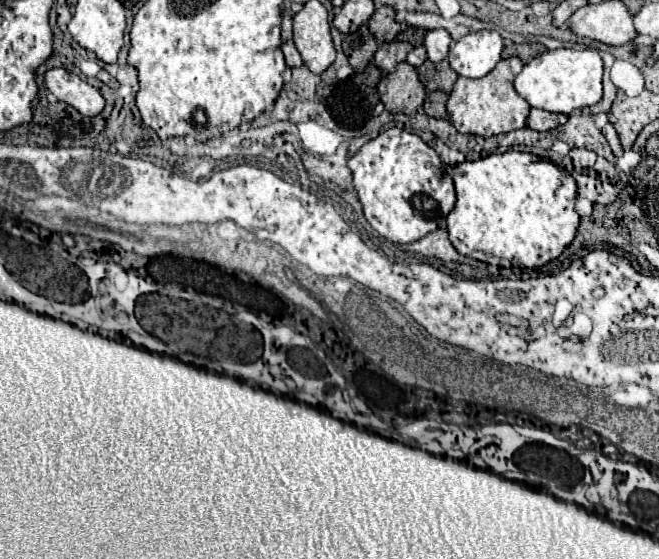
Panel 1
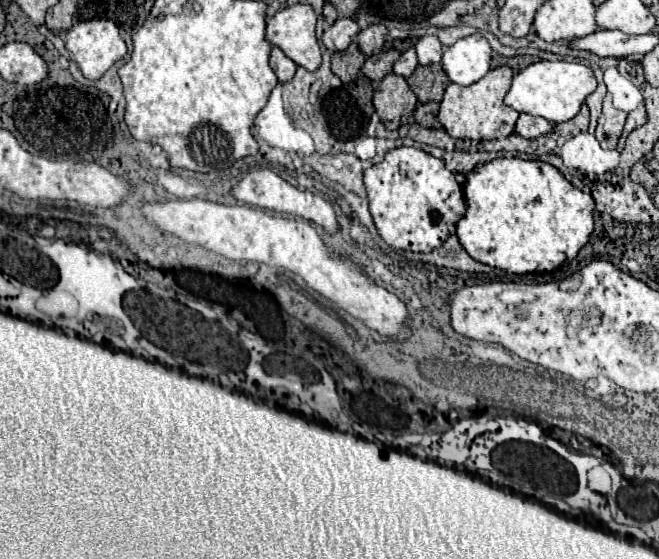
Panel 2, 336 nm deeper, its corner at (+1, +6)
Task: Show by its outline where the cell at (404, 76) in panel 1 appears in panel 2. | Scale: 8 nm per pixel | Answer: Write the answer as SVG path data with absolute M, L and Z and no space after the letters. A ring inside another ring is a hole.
M396 73L386 75L374 91L374 109L382 123L392 131L402 125L406 107L416 105L416 101L418 99L408 87L406 79Z

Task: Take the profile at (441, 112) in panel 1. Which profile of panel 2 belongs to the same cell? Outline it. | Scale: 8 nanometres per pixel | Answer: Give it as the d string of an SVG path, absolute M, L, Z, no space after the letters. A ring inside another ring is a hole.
M430 101L430 103L420 103L416 107L416 113L414 113L414 119L418 125L422 127L440 127L438 119L436 119L436 113L438 113L438 103L436 101Z

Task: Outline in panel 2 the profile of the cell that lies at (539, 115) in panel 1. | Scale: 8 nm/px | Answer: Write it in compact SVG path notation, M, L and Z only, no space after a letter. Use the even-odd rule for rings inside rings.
M520 113L518 121L516 121L516 133L526 137L526 139L534 139L540 135L546 135L552 131L552 123L544 117L538 115L528 115L528 113Z

